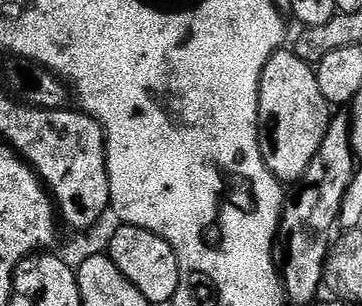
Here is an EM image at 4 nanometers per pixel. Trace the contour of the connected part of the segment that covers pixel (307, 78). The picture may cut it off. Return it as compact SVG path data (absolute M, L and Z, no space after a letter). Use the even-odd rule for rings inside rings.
M292 49L278 50L271 60L267 60L267 68L263 68L259 116L261 154L265 157L265 167L282 184L300 183L308 175L329 136L331 107L323 92L319 92L316 69L310 63L299 60Z

